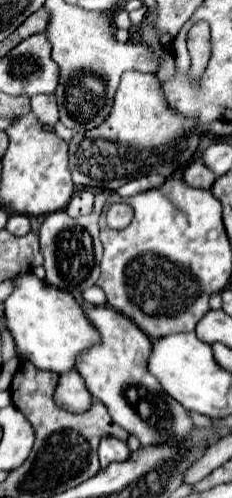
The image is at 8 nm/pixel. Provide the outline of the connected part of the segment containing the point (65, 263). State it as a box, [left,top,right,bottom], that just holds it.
[39,191,111,299]

